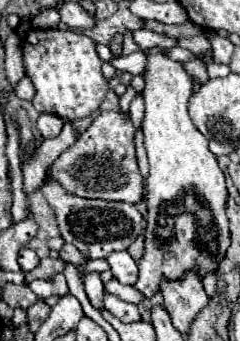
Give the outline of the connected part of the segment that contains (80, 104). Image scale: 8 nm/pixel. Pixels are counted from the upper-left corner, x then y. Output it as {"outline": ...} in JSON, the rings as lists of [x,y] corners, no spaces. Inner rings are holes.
{"outline":[[[31,29],[23,39],[25,75],[33,81],[33,105],[39,113],[53,113],[61,119],[77,121],[99,109],[109,83],[101,73],[103,61],[95,51],[95,41],[71,29]]]}

